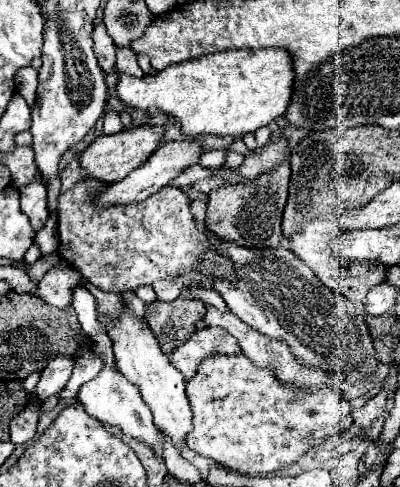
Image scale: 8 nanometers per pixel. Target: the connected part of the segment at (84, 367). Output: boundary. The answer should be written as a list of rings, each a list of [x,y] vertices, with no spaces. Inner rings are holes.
[[[84,340],[84,344],[80,346],[80,352],[74,356],[76,364],[74,364],[74,372],[66,384],[66,388],[62,390],[62,398],[66,400],[74,400],[76,392],[80,390],[80,386],[88,380],[92,380],[100,370],[102,370],[102,360],[92,352],[92,348],[88,348],[88,342]]]

